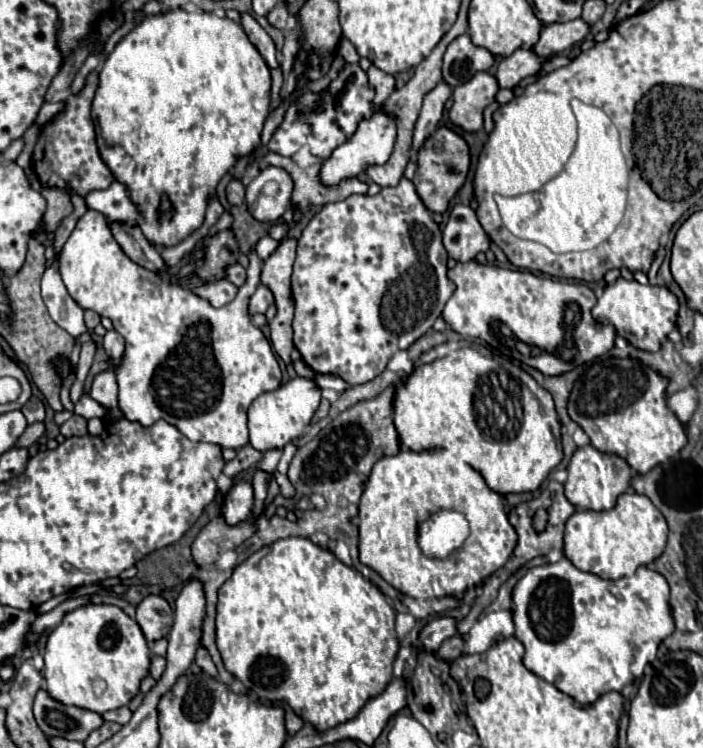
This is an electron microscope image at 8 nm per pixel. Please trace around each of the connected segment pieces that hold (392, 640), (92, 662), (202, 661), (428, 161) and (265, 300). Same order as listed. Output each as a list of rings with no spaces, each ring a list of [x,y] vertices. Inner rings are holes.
[[[284,538],[284,540],[278,540],[278,542],[274,542],[270,548],[264,548],[264,550],[260,550],[260,552],[256,552],[256,554],[252,554],[250,558],[246,558],[242,564],[238,564],[236,568],[234,568],[234,572],[232,572],[232,576],[220,586],[220,590],[218,590],[218,614],[216,614],[216,646],[218,646],[218,650],[220,650],[220,656],[222,656],[222,660],[224,660],[224,666],[226,666],[226,670],[234,676],[234,678],[238,678],[246,688],[248,688],[248,692],[250,694],[254,694],[258,700],[270,700],[270,702],[286,702],[304,722],[308,722],[308,724],[312,724],[318,732],[326,732],[328,728],[334,728],[336,724],[342,724],[342,722],[346,722],[346,720],[352,720],[360,710],[362,710],[362,706],[370,700],[370,698],[376,698],[380,692],[384,692],[384,688],[388,686],[388,682],[392,680],[392,666],[394,666],[394,660],[396,660],[396,654],[398,654],[398,638],[396,638],[396,632],[394,632],[394,618],[396,618],[396,612],[394,612],[394,608],[386,602],[386,596],[374,586],[374,584],[370,584],[368,580],[364,580],[356,570],[352,570],[352,568],[348,568],[346,564],[342,564],[340,560],[336,560],[328,550],[324,550],[324,548],[320,548],[320,546],[316,546],[316,544],[312,544],[308,538]]]
[[[86,604],[80,606],[78,610],[68,612],[62,622],[50,632],[46,650],[44,650],[44,678],[46,678],[46,690],[48,694],[70,706],[86,708],[92,712],[106,712],[106,710],[116,710],[120,706],[126,706],[140,690],[142,678],[148,676],[150,668],[150,650],[146,644],[146,638],[138,626],[136,620],[132,620],[124,610],[112,604]],[[96,682],[104,682],[106,688],[100,692],[94,690]]]
[[[202,646],[198,648],[198,652],[196,652],[196,656],[194,656],[194,664],[196,664],[204,674],[208,674],[208,676],[212,676],[212,678],[218,678],[216,666],[214,666],[214,662],[210,660],[208,652],[206,652]]]
[[[438,128],[426,142],[424,146],[418,150],[418,170],[412,178],[418,196],[422,198],[422,202],[426,204],[426,208],[430,212],[438,212],[444,214],[450,206],[452,196],[460,190],[460,186],[466,180],[468,174],[468,166],[470,166],[470,152],[468,152],[468,144],[464,142],[464,138],[460,138],[456,132],[448,130],[448,128]]]
[[[260,284],[254,296],[250,298],[250,314],[264,314],[270,304],[274,304],[274,294],[268,286]]]

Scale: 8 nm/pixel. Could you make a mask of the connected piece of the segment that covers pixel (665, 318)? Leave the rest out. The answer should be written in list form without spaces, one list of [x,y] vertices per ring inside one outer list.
[[[618,278],[614,284],[606,286],[604,294],[598,298],[598,304],[592,308],[594,320],[608,320],[618,336],[626,338],[632,346],[638,346],[640,350],[660,350],[662,340],[674,330],[676,326],[676,312],[678,312],[678,300],[676,296],[664,288],[664,286],[642,286],[636,280],[628,282],[624,278]]]

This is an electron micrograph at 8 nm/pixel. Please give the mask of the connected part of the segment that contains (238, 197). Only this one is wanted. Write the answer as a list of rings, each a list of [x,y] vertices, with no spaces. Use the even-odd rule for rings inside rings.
[[[232,180],[228,186],[226,186],[226,198],[230,204],[234,206],[240,206],[244,202],[244,194],[246,194],[246,188],[240,180]]]

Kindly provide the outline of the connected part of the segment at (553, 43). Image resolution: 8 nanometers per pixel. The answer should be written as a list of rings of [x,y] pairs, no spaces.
[[[576,18],[570,22],[560,22],[560,24],[550,24],[550,26],[544,24],[542,32],[540,32],[540,40],[532,50],[534,50],[534,54],[538,54],[542,58],[554,56],[554,54],[582,42],[584,36],[588,34],[588,30],[590,30],[590,26],[582,18]]]

